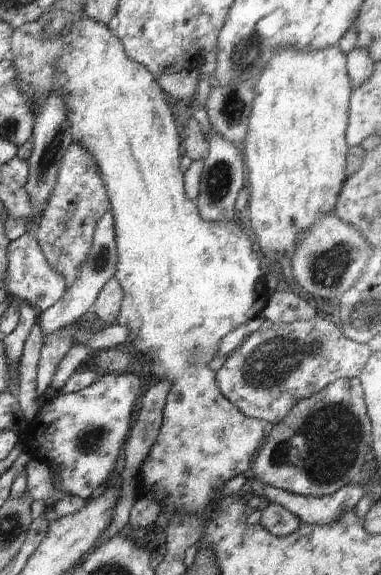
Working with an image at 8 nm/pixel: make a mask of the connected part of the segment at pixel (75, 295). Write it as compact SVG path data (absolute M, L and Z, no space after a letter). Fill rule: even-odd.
M107 211L98 220L94 230L92 247L90 248L85 262L79 267L79 276L77 276L77 280L75 280L73 286L68 287L66 293L61 297L59 302L56 302L46 311L36 313L32 318L32 320L36 321L41 327L45 336L63 327L73 325L74 323L80 323L85 312L89 310L89 306L95 302L103 285L116 273L117 257L114 216L112 211Z

